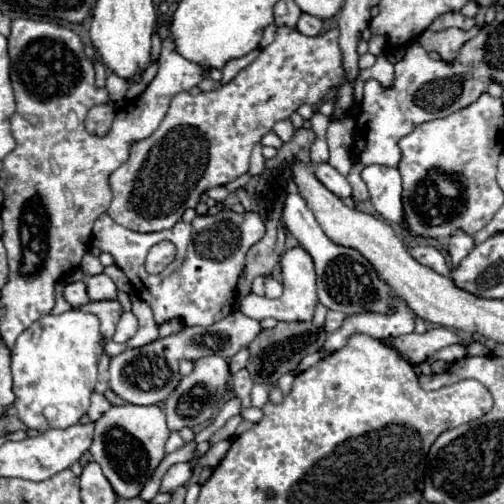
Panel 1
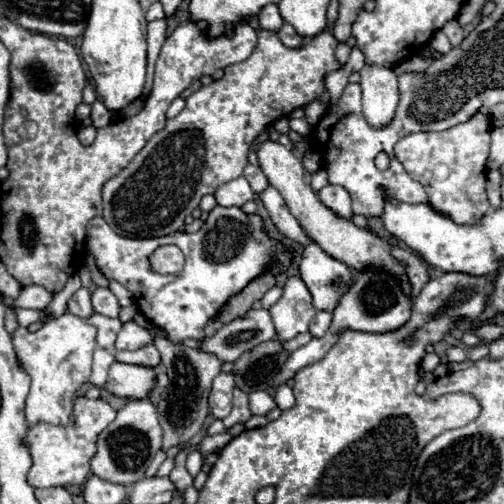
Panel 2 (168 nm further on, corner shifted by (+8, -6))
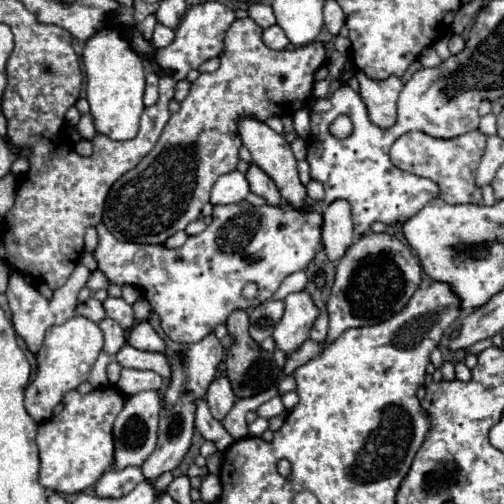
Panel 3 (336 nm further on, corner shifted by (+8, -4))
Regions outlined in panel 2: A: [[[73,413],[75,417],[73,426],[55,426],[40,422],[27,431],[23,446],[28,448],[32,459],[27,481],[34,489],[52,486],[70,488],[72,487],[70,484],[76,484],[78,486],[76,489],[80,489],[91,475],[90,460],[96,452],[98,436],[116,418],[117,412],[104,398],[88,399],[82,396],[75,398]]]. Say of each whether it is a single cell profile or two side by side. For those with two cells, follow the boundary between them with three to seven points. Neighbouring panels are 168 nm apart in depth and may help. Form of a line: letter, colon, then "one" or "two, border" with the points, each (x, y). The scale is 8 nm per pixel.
A: one

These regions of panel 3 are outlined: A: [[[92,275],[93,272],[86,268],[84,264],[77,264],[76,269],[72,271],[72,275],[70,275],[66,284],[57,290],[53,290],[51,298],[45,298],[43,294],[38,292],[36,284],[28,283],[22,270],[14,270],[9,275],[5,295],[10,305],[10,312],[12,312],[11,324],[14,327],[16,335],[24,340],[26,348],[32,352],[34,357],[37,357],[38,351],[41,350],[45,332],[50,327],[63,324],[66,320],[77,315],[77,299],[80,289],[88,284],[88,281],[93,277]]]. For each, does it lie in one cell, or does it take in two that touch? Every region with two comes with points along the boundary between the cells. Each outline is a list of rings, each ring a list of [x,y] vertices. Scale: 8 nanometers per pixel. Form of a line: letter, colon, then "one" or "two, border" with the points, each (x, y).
A: one

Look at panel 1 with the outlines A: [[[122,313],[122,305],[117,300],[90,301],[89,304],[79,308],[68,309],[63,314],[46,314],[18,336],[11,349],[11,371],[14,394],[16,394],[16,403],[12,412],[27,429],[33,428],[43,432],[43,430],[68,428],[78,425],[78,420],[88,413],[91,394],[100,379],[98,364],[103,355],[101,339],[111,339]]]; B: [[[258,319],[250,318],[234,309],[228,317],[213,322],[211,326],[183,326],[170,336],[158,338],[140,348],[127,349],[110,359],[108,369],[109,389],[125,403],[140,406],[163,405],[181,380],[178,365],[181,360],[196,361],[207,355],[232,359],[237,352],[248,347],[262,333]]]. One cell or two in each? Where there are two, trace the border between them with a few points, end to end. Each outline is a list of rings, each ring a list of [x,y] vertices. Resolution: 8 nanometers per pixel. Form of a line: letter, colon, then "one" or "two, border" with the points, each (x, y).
A: two, border (77, 308), (92, 313), (97, 318), (100, 335), (103, 338)
B: one

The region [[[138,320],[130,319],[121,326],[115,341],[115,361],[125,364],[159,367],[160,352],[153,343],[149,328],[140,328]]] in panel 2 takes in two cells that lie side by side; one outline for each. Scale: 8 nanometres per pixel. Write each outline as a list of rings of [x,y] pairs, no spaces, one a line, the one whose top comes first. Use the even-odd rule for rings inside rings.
[[[130,319],[121,326],[117,332],[115,341],[115,351],[136,350],[142,348],[145,344],[153,343],[153,338],[149,334],[149,328],[140,328],[138,320]]]
[[[154,343],[145,344],[142,348],[136,350],[122,350],[114,353],[117,362],[157,368],[161,365],[160,352],[158,352]]]

